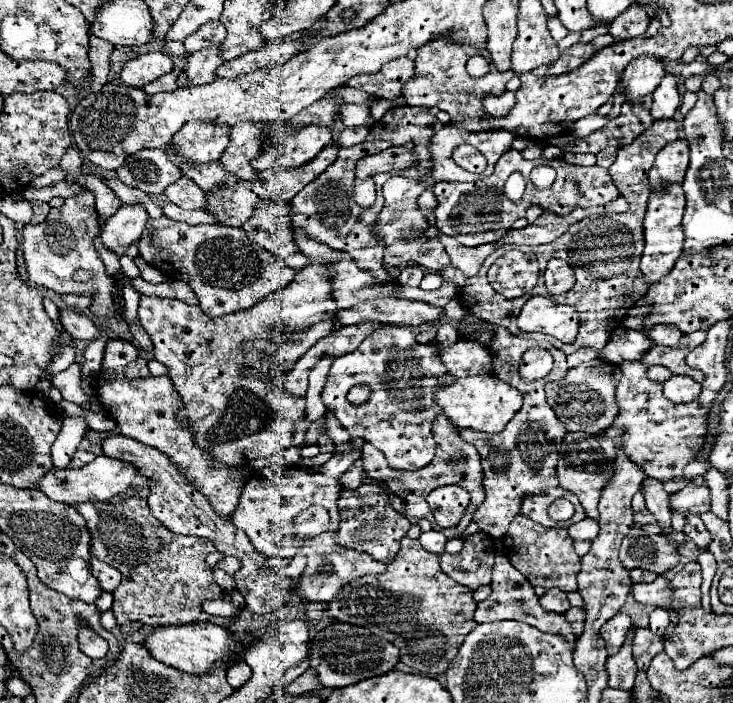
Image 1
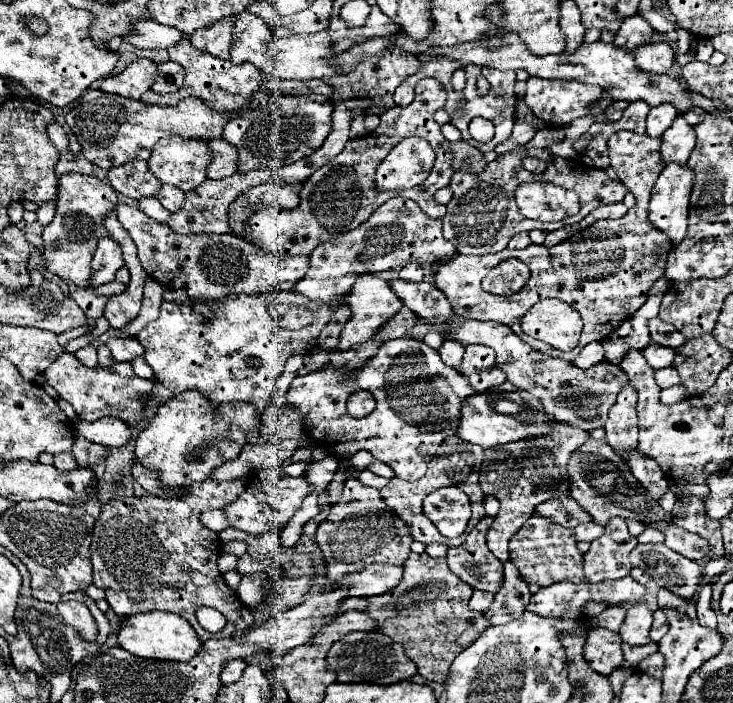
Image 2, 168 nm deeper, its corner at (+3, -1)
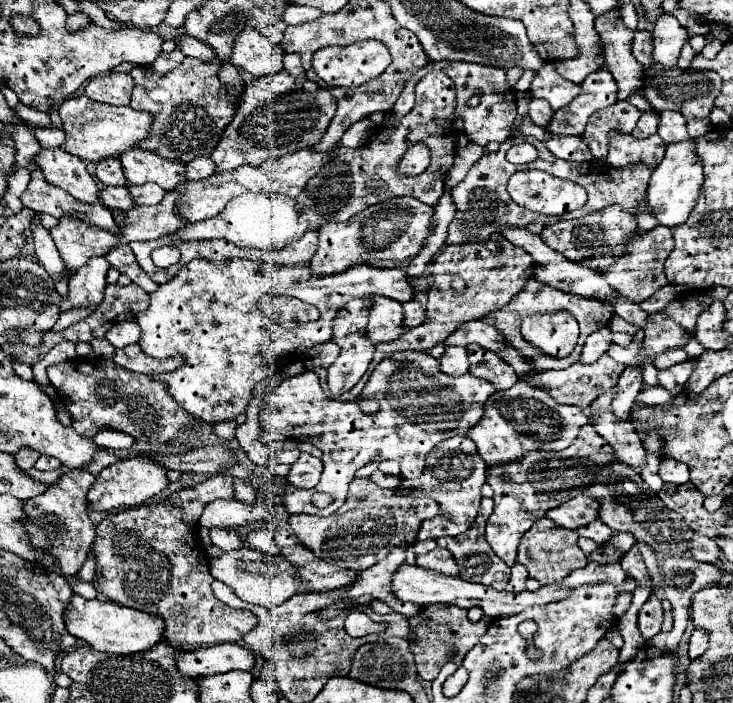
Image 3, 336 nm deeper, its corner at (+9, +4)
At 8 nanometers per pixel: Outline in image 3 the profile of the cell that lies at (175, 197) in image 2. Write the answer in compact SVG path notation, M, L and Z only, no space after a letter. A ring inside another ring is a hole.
M142 184L142 186L130 186L128 188L130 194L134 196L134 202L136 204L156 204L156 202L162 202L162 198L166 196L166 190L154 186L154 184Z

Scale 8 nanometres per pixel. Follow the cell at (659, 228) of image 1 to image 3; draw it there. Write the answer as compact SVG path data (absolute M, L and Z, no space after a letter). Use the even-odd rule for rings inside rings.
M694 140L668 144L666 146L666 156L660 162L660 166L652 172L650 184L648 184L648 192L646 192L648 206L652 210L652 216L658 220L658 224L666 224L666 226L684 224L688 214L690 214L690 210L696 204L702 180L704 180L702 162L694 154Z

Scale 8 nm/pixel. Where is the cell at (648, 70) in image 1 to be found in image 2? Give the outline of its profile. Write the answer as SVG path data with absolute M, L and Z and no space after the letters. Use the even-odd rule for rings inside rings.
M654 41L636 51L636 63L648 73L666 73L674 65L674 47L666 41Z

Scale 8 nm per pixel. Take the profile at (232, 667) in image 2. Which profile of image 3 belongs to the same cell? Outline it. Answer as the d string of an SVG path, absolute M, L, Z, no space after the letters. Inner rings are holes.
M216 644L208 648L186 650L176 660L178 660L178 670L194 678L232 672L232 670L252 670L254 666L252 652L240 644Z

